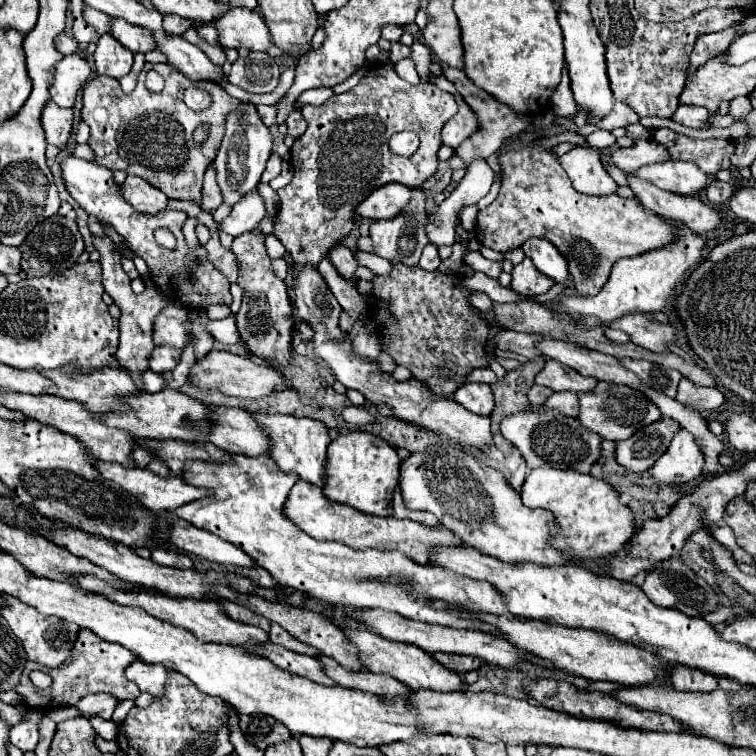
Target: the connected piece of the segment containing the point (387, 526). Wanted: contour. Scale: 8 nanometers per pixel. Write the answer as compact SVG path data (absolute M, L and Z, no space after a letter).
M298 481L290 495L288 503L284 505L284 513L288 519L292 519L302 531L306 531L310 537L320 541L340 541L346 543L352 549L380 549L380 551L404 551L408 557L412 557L416 563L424 565L430 563L432 551L436 547L466 547L464 541L454 535L452 531L444 529L444 525L436 527L422 527L422 523L408 521L408 519L396 519L396 517L376 517L360 513L348 505L334 505L320 487L312 487L312 483Z

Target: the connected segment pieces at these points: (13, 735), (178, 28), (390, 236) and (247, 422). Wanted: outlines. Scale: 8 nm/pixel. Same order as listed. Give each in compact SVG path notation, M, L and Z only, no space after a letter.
M28 709L28 721L20 721L10 729L10 743L22 751L34 751L40 741L38 723L42 717L44 717L44 711Z
M164 15L164 29L172 31L176 35L182 35L192 25L194 25L194 21L190 21L190 19L182 19L178 15Z
M412 189L412 193L414 195L412 195L410 205L398 217L394 217L390 221L374 221L370 225L370 239L374 243L374 249L372 249L374 255L384 257L388 261L404 263L404 265L418 265L422 249L428 243L428 237L424 233L424 223L426 223L428 211L426 211L424 191L422 189Z
M216 407L212 419L216 421L216 425L210 433L210 443L214 443L216 447L246 457L272 455L270 435L256 423L250 413L242 409Z

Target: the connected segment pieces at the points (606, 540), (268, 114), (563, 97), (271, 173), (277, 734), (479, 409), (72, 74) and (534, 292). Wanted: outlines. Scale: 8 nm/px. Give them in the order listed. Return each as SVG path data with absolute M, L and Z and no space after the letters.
M552 467L532 469L522 487L522 503L528 507L544 507L554 513L558 529L554 533L554 547L576 559L608 557L624 549L636 533L634 513L620 503L618 491L606 479L596 479L578 471L560 471Z
M259 104L256 105L256 109L258 109L258 115L260 115L260 119L264 121L264 125L272 127L272 125L276 123L276 104L274 105Z
M568 69L562 71L562 81L560 85L554 89L554 95L550 97L550 109L554 115L560 115L560 117L572 117L578 107L576 107L576 101L572 97L572 89L570 89L570 79L568 79Z
M272 153L270 159L268 159L268 165L266 165L266 171L264 171L264 177L262 179L268 183L270 179L278 177L280 171L282 171L282 159L278 157L278 153Z
M240 715L240 729L244 731L248 743L256 745L262 751L268 745L276 745L292 739L292 733L280 721L268 715Z
M464 383L460 389L456 389L454 399L464 409L482 417L490 415L494 409L494 395L486 383Z
M68 55L60 59L52 71L52 101L60 107L72 107L76 93L90 77L90 65L78 55Z
M528 257L520 265L516 265L514 271L512 271L512 285L510 285L510 289L516 291L522 297L544 295L552 285L554 285L554 281L548 279L546 275L542 275L532 265L532 261Z

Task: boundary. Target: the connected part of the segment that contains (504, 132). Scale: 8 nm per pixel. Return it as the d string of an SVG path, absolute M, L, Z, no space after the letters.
M444 67L444 69L442 69L442 75L448 77L448 79L454 83L456 91L458 91L458 93L464 97L464 101L474 109L474 113L478 115L478 121L480 121L478 133L474 133L474 135L468 137L458 149L454 149L454 153L462 157L464 167L470 167L470 163L476 161L476 159L486 159L486 157L490 157L492 153L496 153L496 151L500 149L502 143L506 143L508 139L512 139L512 137L516 137L518 133L522 133L522 131L526 131L528 127L532 127L534 119L532 119L530 115L516 115L516 113L512 111L512 107L508 107L506 103L500 103L498 99L492 99L492 95L488 95L486 91L480 91L480 89L464 75L464 71L452 69L452 67Z

